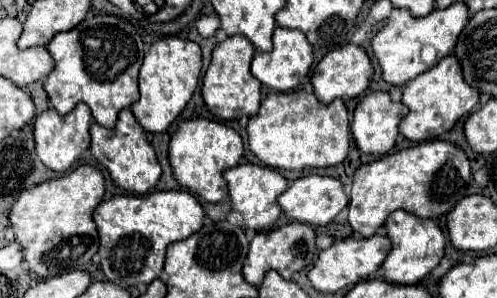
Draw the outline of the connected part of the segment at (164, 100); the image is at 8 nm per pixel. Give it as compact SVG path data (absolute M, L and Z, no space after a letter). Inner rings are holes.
M163 37L149 47L139 73L141 97L131 107L133 115L137 117L137 121L145 131L161 133L177 119L177 115L185 109L199 83L201 67L203 67L201 47L193 41L185 41L179 37Z

